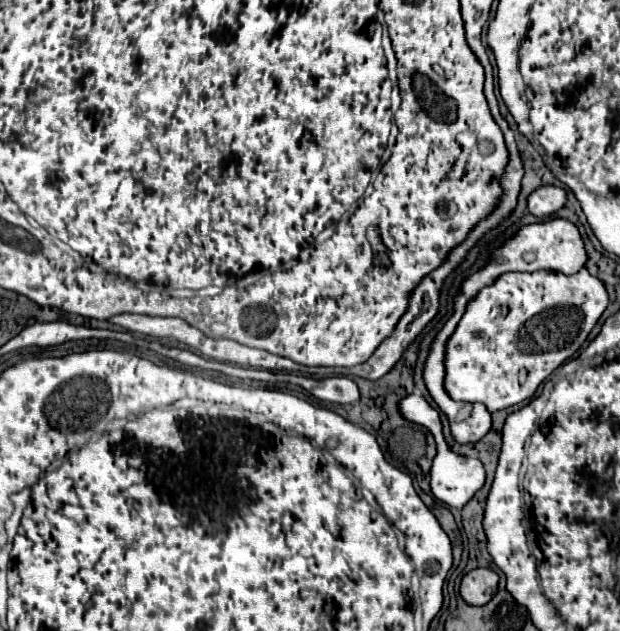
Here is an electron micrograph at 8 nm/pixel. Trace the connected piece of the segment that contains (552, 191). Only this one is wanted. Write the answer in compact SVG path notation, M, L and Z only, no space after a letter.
M541 186L529 196L529 212L537 218L551 218L567 204L567 194L559 186Z

